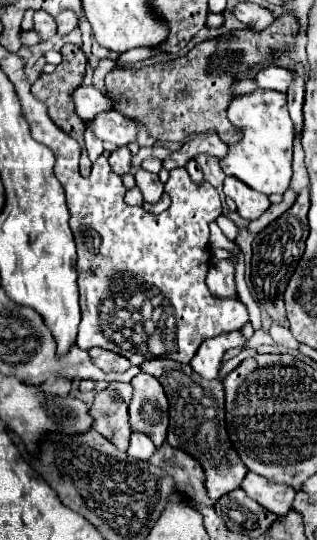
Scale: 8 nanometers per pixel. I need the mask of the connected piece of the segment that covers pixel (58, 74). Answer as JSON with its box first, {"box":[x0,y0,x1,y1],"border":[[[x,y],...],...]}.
{"box":[32,45,92,177],"border":[[[64,45],[64,47],[60,49],[60,53],[62,53],[62,63],[56,67],[56,71],[54,71],[52,75],[40,75],[40,77],[38,77],[38,81],[32,85],[32,95],[34,95],[36,99],[40,99],[42,103],[46,103],[46,105],[48,105],[48,115],[54,119],[54,123],[56,123],[66,135],[70,135],[72,139],[76,139],[76,141],[80,143],[80,147],[82,147],[80,173],[82,173],[82,177],[88,177],[92,163],[90,163],[90,159],[88,159],[88,155],[86,155],[86,151],[84,151],[84,121],[82,121],[78,115],[74,115],[72,101],[70,101],[72,91],[80,85],[80,81],[82,81],[82,77],[84,77],[84,73],[86,73],[86,55],[84,55],[84,51],[82,51],[80,47],[76,47],[76,45]]]}

